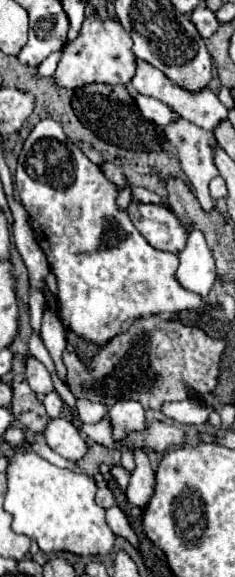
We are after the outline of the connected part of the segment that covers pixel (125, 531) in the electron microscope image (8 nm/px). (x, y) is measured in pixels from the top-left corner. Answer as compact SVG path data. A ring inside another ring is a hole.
M114 505L114 507L110 507L110 509L106 511L106 521L108 521L110 529L114 531L114 535L124 537L126 541L130 541L130 543L132 543L132 547L134 547L134 549L138 549L138 537L136 537L136 533L132 531L132 527L130 527L130 523L128 523L126 515L124 515L116 505Z

